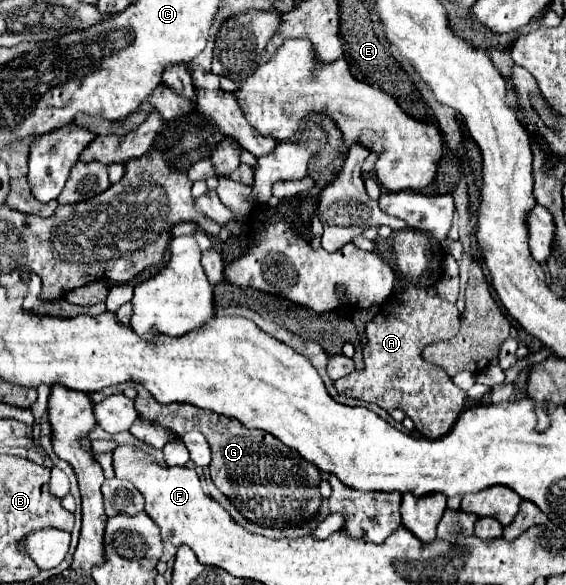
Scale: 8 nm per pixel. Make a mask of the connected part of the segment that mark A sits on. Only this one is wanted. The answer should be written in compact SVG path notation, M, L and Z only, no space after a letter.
M405 229L405 231L397 231L395 233L395 237L393 237L393 249L397 253L397 265L399 265L401 273L405 277L409 277L411 281L409 281L409 285L407 285L405 291L395 293L385 303L385 313L375 315L375 319L367 325L367 345L363 347L365 369L363 371L353 371L347 377L339 379L335 383L335 389L337 389L339 395L355 397L355 399L361 399L365 403L379 405L381 409L401 409L407 417L413 419L415 429L419 433L423 433L429 439L437 439L437 437L443 437L445 433L449 433L449 429L453 429L455 421L459 419L459 415L461 415L461 411L465 407L467 393L463 389L459 389L443 369L439 369L433 363L423 361L423 357L421 357L421 351L427 345L431 345L435 341L453 339L459 333L459 311L457 311L457 307L453 303L441 299L441 297L427 297L425 289L415 287L419 275L427 267L427 257L425 257L427 247L429 247L427 245L427 233L413 231L413 229Z

